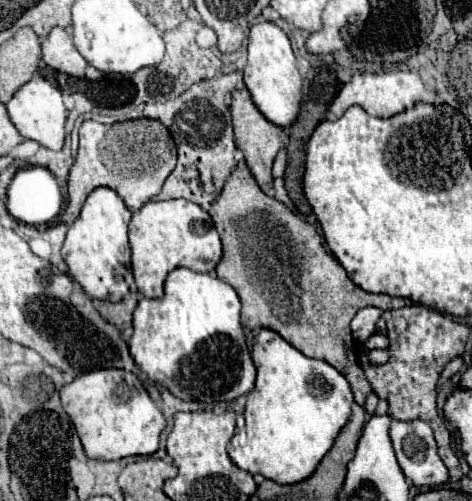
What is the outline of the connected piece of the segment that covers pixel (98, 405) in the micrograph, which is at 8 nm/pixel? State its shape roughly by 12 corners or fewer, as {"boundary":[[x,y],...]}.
{"boundary":[[131,372],[61,388],[91,460],[151,456],[165,416]]}

